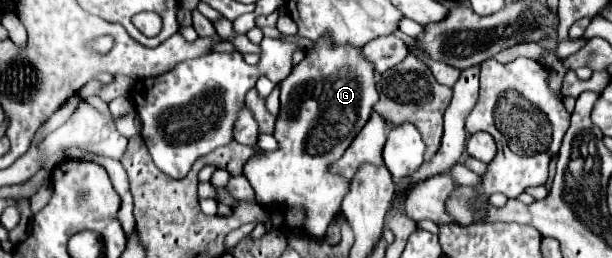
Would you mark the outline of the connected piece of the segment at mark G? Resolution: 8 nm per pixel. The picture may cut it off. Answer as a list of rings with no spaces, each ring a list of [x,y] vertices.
[[[321,40],[315,44],[315,50],[303,58],[301,64],[293,68],[293,72],[281,82],[281,110],[275,122],[273,136],[279,142],[277,150],[261,152],[249,158],[243,168],[245,178],[251,182],[255,190],[255,202],[273,214],[283,214],[295,208],[305,212],[301,230],[305,236],[313,240],[323,240],[331,220],[341,214],[341,200],[349,190],[349,180],[343,176],[335,176],[329,172],[329,164],[335,162],[347,146],[353,142],[357,132],[369,120],[379,94],[375,90],[373,78],[373,64],[361,56],[359,48],[345,48],[345,46],[331,46],[329,40]]]

